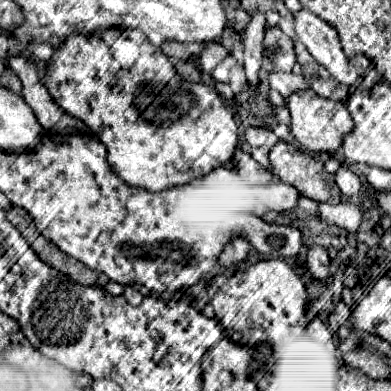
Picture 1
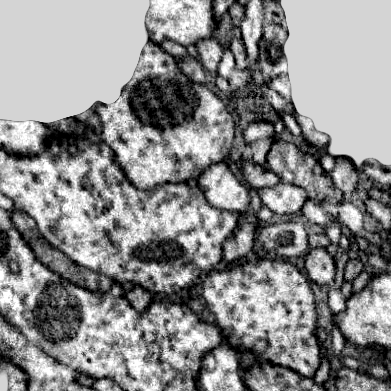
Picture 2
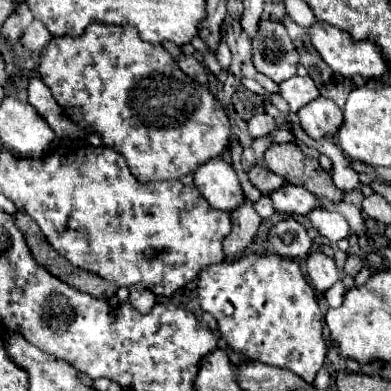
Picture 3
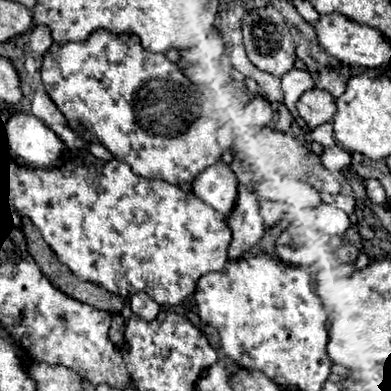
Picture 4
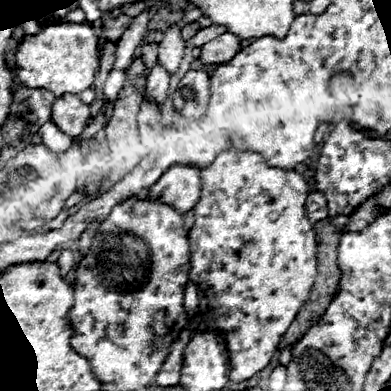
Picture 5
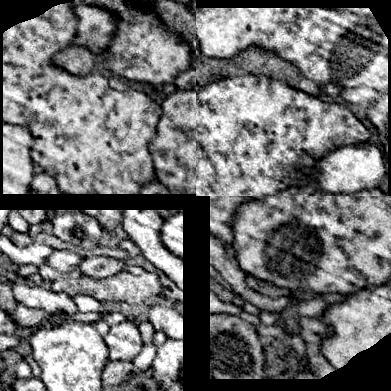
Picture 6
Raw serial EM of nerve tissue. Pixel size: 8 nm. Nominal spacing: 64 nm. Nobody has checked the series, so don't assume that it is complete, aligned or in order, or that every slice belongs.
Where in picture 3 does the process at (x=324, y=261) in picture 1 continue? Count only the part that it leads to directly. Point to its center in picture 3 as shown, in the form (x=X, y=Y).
(x=322, y=270)

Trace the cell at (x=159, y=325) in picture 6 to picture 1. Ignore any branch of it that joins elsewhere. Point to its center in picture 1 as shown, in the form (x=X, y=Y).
(x=257, y=138)

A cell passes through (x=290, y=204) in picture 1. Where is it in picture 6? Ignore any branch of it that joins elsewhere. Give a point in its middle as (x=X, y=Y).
(x=63, y=260)

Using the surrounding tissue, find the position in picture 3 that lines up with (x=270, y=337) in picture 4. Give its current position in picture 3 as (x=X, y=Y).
(x=267, y=328)

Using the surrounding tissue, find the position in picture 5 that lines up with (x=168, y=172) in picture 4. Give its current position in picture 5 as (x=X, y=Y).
(x=183, y=233)

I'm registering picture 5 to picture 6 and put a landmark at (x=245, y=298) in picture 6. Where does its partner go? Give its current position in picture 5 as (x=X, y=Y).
(x=83, y=206)

